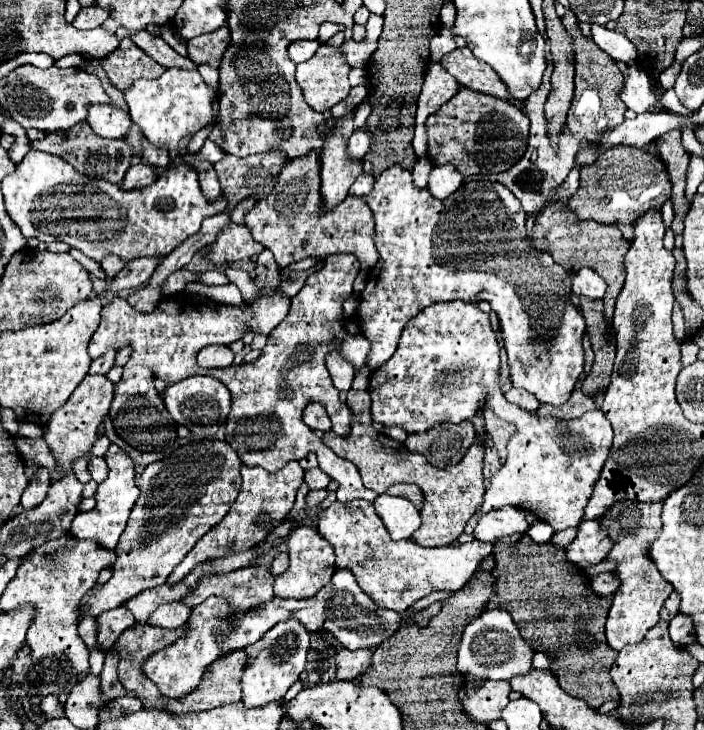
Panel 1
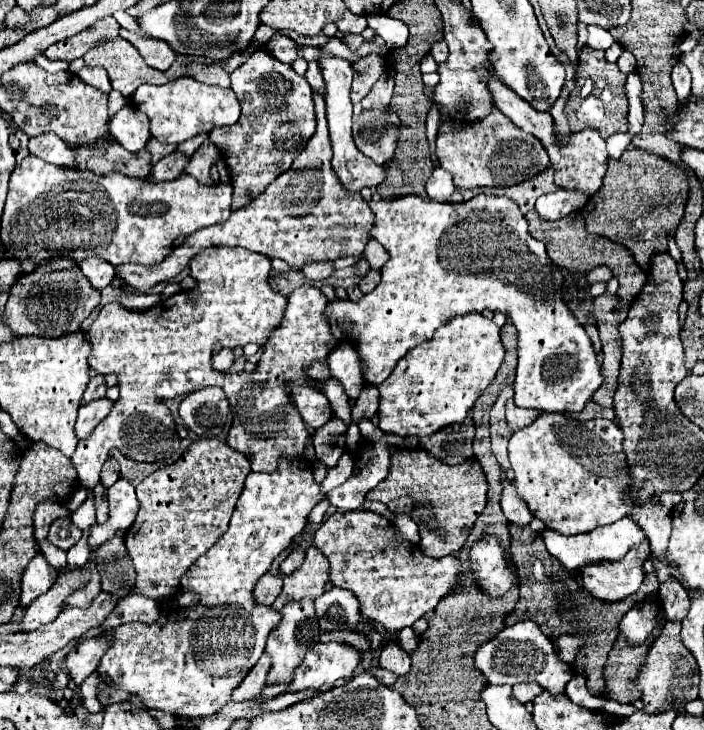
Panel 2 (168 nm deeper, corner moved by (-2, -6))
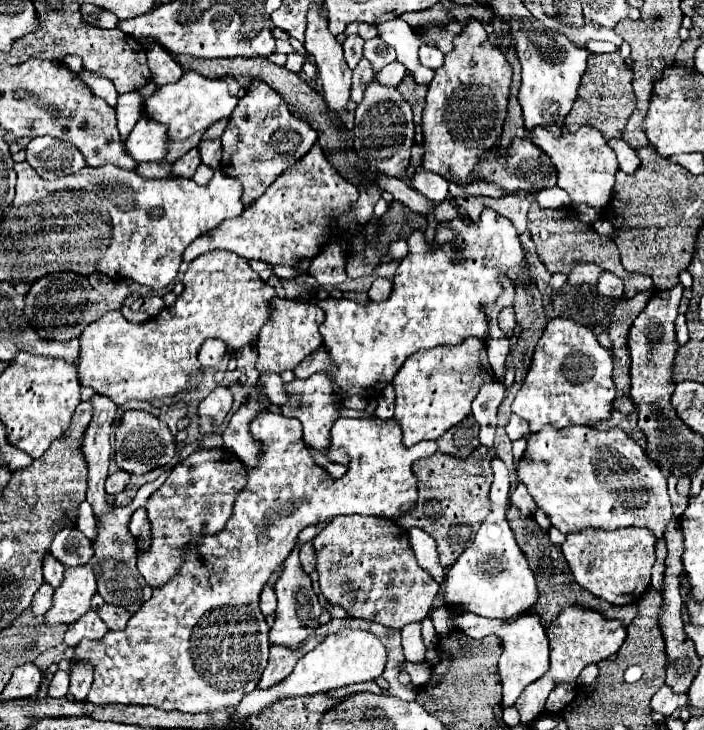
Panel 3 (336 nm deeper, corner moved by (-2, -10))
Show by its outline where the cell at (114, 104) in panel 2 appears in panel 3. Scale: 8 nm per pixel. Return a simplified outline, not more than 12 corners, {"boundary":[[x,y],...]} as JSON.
{"boundary":[[137,92],[119,96],[117,128],[123,146],[141,114]]}

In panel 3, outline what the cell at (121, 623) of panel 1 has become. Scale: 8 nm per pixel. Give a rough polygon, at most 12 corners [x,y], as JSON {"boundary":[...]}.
{"boundary":[[89,664],[71,670],[69,694],[83,702],[93,682]]}

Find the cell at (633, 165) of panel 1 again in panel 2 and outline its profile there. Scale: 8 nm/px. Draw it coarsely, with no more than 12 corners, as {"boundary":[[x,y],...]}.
{"boundary":[[641,148],[609,160],[585,230],[645,270],[667,252],[687,194],[681,168]]}

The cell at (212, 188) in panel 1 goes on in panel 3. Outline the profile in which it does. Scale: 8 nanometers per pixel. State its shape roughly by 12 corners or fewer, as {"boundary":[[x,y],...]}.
{"boundary":[[221,140],[199,144],[203,164],[215,168],[221,162]]}

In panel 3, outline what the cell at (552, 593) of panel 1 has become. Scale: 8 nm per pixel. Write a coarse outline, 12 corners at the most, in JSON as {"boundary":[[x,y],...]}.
{"boundary":[[533,518],[509,522],[539,586],[529,610],[551,624],[581,604],[625,626],[637,606],[599,600],[571,576],[559,546]]}

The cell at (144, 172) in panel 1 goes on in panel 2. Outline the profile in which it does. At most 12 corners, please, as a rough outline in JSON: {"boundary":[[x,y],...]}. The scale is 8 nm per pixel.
{"boundary":[[173,152],[153,164],[153,184],[181,176],[187,156]]}

